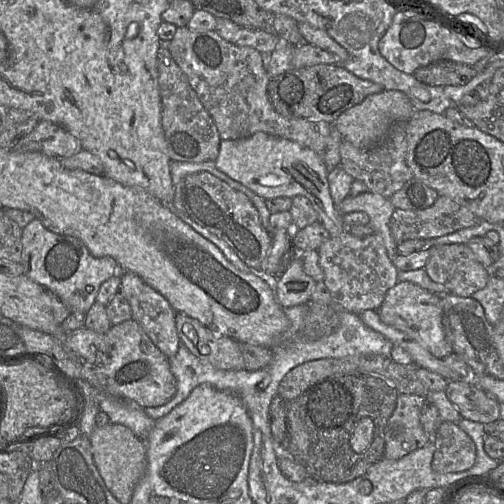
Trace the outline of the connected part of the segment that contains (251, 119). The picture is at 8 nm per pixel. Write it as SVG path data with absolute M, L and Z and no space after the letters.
M177 27L168 50L211 115L221 140L241 139L265 132L295 141L323 159L331 125L325 121L287 118L275 111L267 94L270 77L259 51L228 42L215 30L196 32L187 27Z

